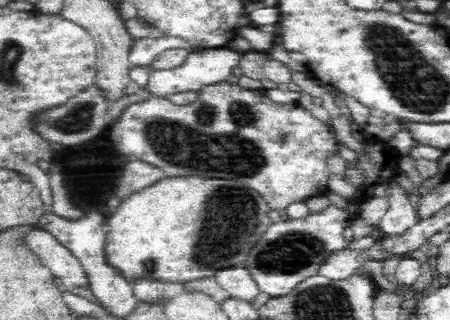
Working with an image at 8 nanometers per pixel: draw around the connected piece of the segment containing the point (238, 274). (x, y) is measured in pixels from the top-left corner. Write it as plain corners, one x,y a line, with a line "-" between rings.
243,265
220,269
214,277
228,291
229,298
250,302
259,294
250,273

